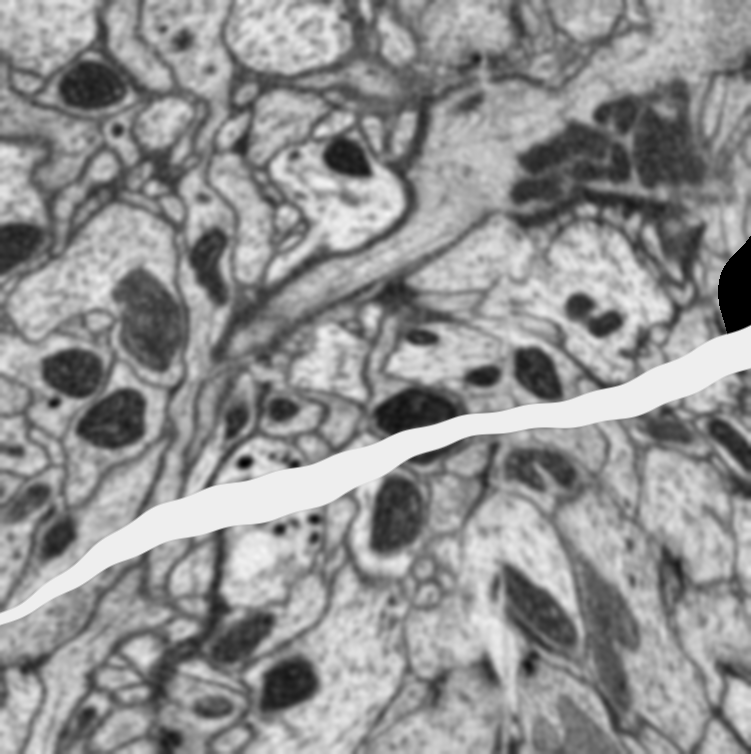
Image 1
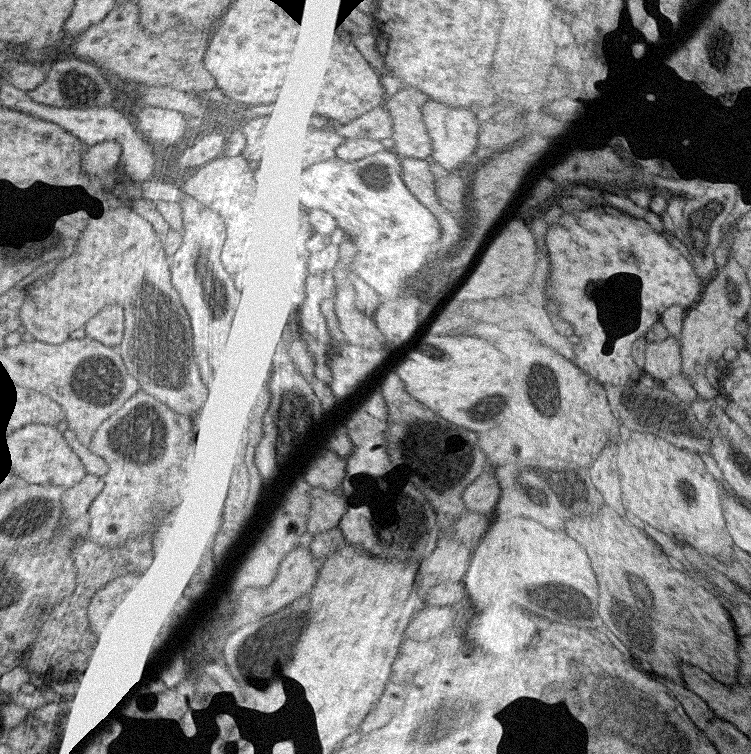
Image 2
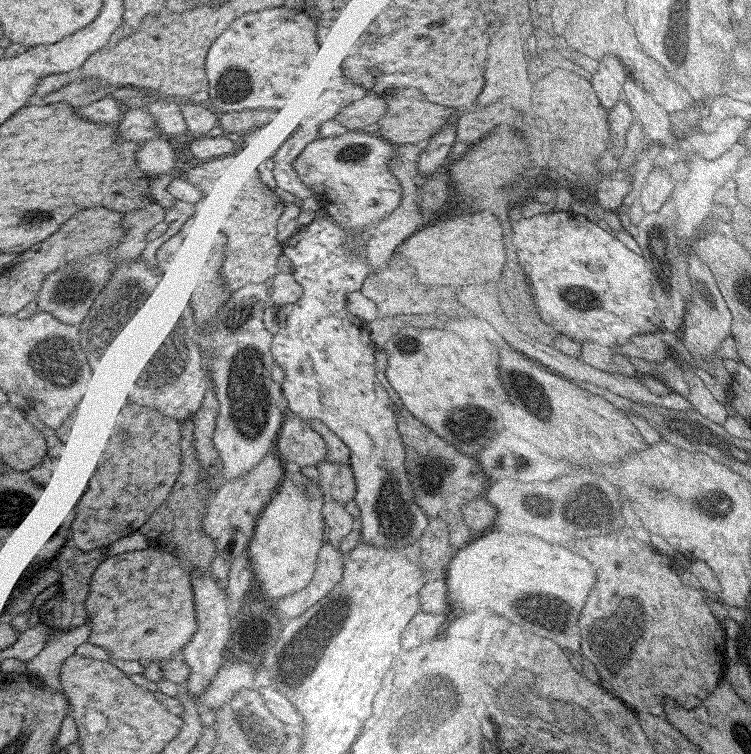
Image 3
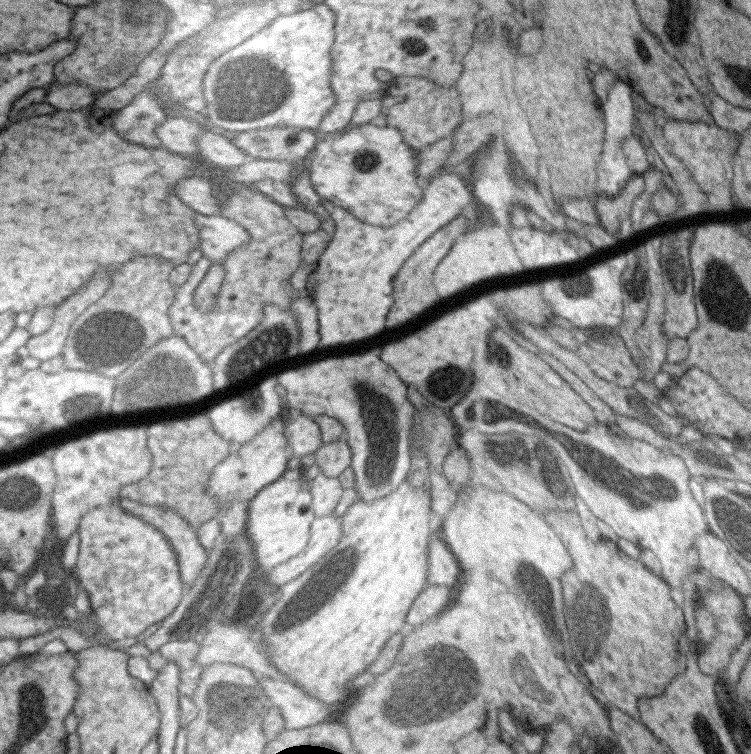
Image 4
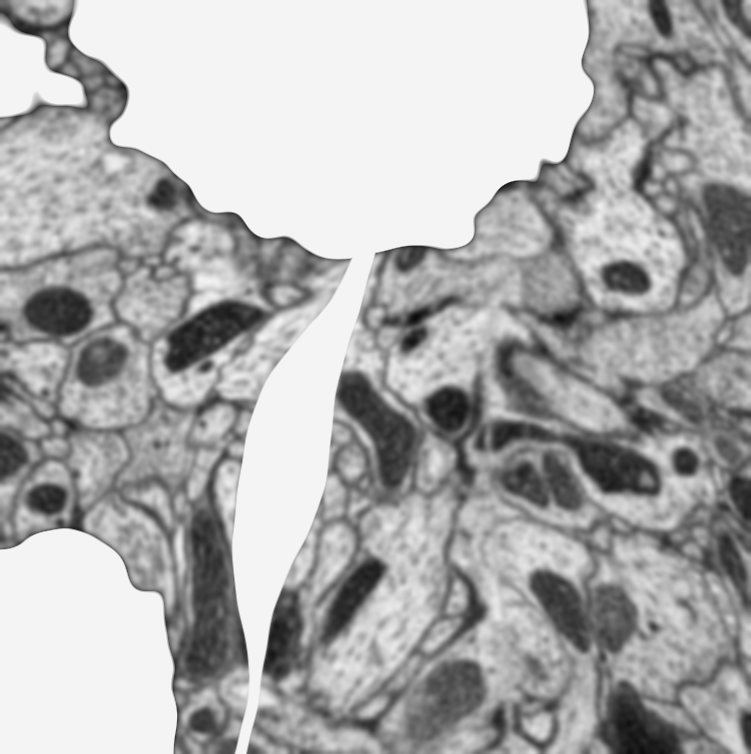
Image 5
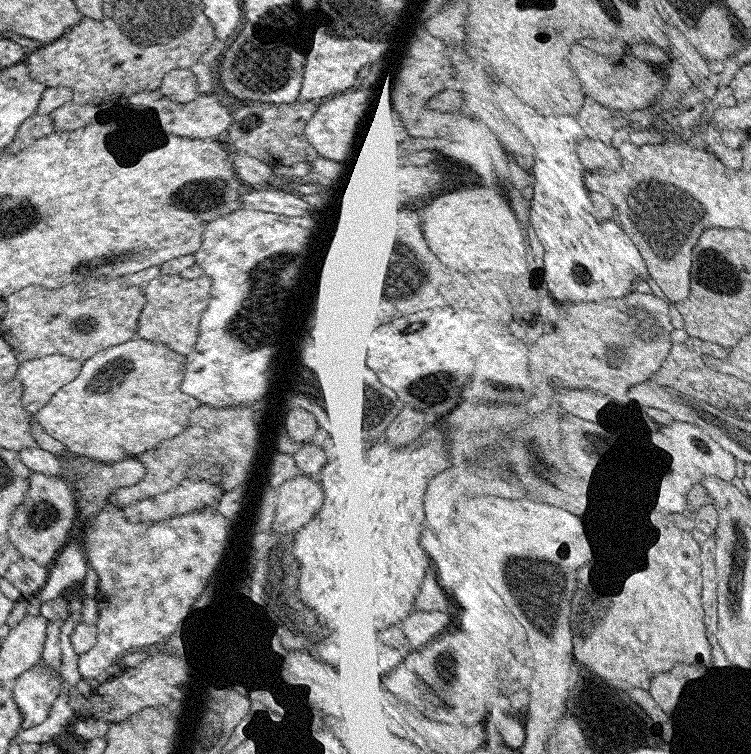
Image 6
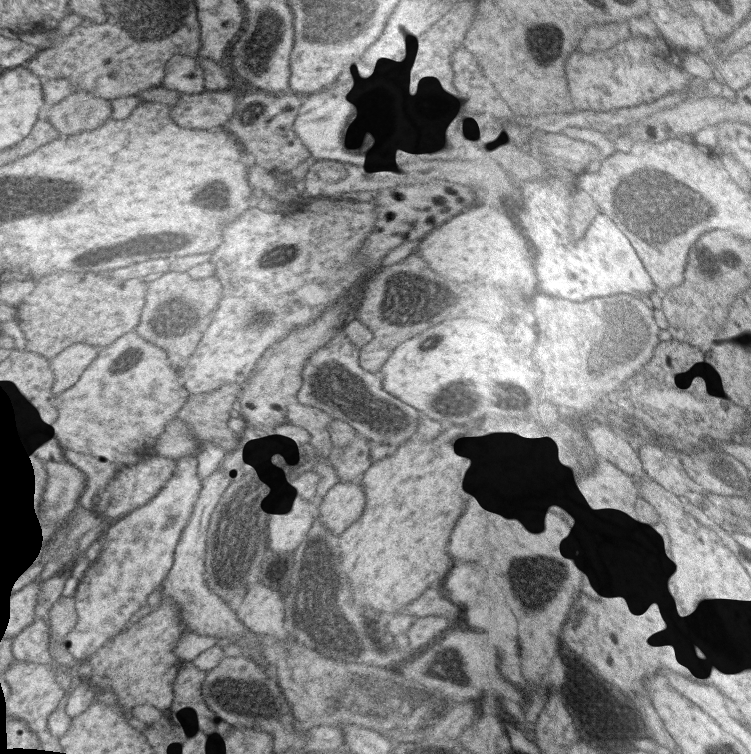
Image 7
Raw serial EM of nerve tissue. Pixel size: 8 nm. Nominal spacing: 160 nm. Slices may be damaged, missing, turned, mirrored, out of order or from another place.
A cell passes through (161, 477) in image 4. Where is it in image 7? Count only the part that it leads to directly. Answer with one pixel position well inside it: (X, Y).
(206, 414)

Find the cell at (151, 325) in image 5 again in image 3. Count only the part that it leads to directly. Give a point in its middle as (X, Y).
(247, 210)

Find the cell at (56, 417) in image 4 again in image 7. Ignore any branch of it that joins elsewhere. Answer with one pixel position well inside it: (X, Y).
(67, 366)

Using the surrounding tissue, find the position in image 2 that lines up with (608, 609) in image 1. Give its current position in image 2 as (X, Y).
(620, 576)

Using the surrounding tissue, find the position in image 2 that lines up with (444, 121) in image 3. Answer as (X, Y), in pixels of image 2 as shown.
(460, 138)

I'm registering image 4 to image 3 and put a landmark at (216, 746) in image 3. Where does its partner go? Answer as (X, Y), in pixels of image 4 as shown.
(190, 722)

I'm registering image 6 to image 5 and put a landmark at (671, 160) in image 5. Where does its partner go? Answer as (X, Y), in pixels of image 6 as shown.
(626, 164)

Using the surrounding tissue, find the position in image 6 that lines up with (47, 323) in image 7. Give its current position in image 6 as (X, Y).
(26, 337)

